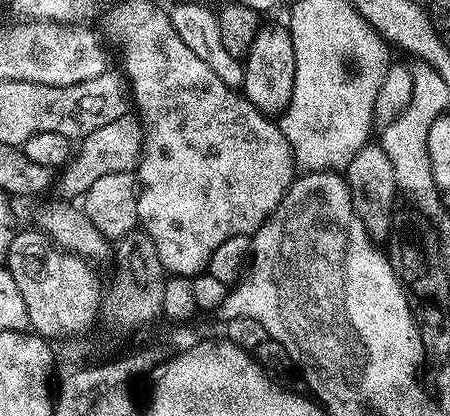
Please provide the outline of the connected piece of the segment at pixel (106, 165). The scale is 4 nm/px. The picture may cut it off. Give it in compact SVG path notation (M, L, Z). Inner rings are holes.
M126 112L119 120L111 120L111 124L103 124L103 128L95 128L83 139L80 139L69 165L60 171L61 190L67 199L80 199L102 176L111 176L111 172L133 172L137 169L141 157L141 144L144 131L138 119ZM77 198L77 199L73 199Z

